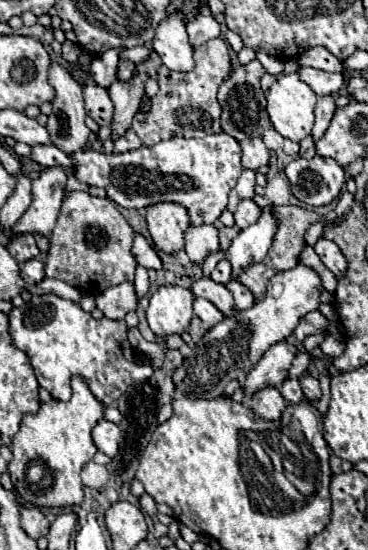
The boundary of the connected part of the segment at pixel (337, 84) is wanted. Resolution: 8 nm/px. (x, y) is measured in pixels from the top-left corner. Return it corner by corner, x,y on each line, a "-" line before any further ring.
303,67
301,77
303,77
303,81
307,81
307,85
311,85
311,89
317,95
337,93
345,85
343,73
329,73
329,71
321,71
315,67

